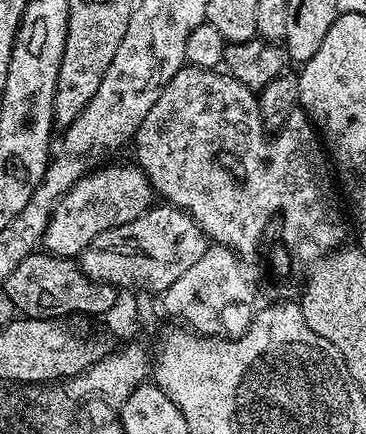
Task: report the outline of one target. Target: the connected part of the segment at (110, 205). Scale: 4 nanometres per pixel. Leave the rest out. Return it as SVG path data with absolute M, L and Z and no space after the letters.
M108 167L92 174L79 179L52 211L42 244L48 254L75 260L100 233L142 217L153 206L152 185L139 167Z

